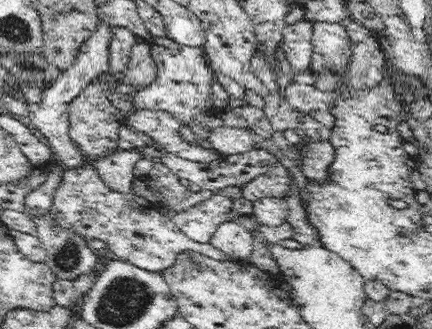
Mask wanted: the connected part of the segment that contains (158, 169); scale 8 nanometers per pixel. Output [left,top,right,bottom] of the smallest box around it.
[146,163,213,212]

